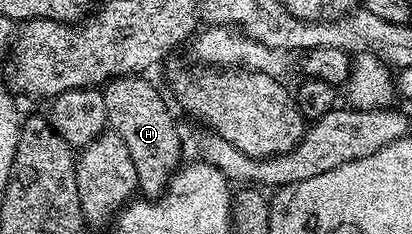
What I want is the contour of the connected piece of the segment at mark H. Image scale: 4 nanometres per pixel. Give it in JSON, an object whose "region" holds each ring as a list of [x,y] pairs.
{"region":[[[143,75],[118,76],[103,85],[102,91],[108,115],[107,127],[117,132],[130,149],[130,158],[134,158],[134,170],[138,170],[136,187],[144,198],[155,198],[164,193],[172,173],[181,167],[180,132],[176,129],[176,120],[168,109],[160,92],[144,80]]]}

